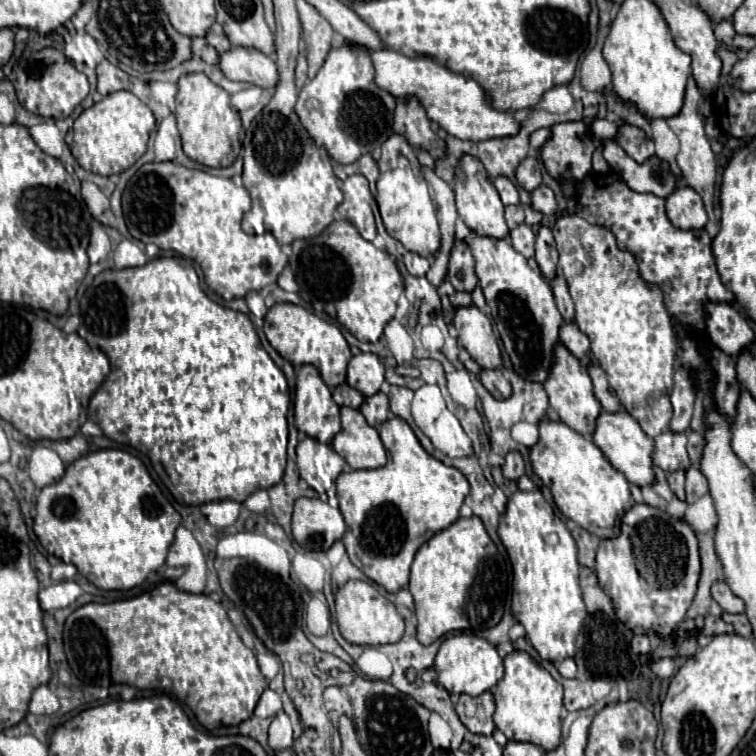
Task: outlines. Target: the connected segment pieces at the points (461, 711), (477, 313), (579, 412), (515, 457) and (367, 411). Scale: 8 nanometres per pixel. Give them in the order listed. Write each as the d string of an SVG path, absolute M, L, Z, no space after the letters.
M484 692L480 696L470 696L470 694L460 694L460 700L456 702L456 712L462 720L462 724L474 732L474 734L484 734L490 736L496 728L492 714L494 714L494 698L490 692Z
M456 306L452 324L458 330L458 342L462 342L468 354L482 368L502 366L502 354L492 332L492 324L478 306Z
M562 344L556 346L554 366L550 370L548 380L544 382L544 388L546 388L546 394L548 394L550 406L560 414L560 420L564 424L568 424L572 430L576 430L580 434L588 434L590 436L594 432L596 418L598 418L602 406L600 406L598 398L594 396L592 380L588 376L588 370Z
M508 452L504 460L506 462L502 466L502 472L508 480L518 480L520 476L524 476L524 462L522 462L522 456L518 452Z
M382 392L366 396L364 406L360 406L360 412L364 414L364 418L370 426L378 428L388 418L388 396Z

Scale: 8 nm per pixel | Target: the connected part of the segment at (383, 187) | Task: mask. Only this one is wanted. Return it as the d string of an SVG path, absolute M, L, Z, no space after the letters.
M392 134L382 144L382 156L378 160L380 178L378 178L378 210L384 220L388 234L402 242L410 252L430 256L436 254L440 248L440 228L436 218L436 208L432 204L428 184L422 176L422 166L418 164L412 146L398 134Z

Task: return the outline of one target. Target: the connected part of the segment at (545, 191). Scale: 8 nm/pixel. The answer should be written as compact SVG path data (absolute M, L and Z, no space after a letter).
M544 184L540 188L536 188L532 192L532 208L538 210L538 212L542 212L542 214L546 214L546 216L554 214L558 210L554 192L548 186L544 186Z

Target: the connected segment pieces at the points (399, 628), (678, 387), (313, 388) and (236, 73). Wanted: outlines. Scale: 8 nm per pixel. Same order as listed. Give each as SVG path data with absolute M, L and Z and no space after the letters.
M348 580L336 592L336 620L342 636L348 642L360 646L398 642L404 634L404 620L396 612L396 606L386 596L382 596L370 582L362 580Z
M682 366L676 368L674 374L674 390L670 394L672 406L674 406L674 416L670 422L672 432L686 432L690 428L692 412L694 412L694 400L696 400L696 384L690 378L688 370Z
M306 364L296 376L296 396L294 396L294 420L296 428L310 438L328 444L340 432L340 414L332 400L332 394L318 370Z
M232 46L224 54L218 54L218 66L228 80L252 82L262 88L274 88L278 82L276 62L260 50Z

